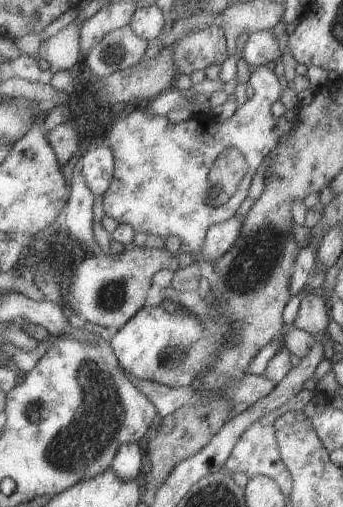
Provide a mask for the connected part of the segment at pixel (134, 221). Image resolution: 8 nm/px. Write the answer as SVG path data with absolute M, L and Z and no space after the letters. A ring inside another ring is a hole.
M265 65L254 67L247 83L254 89L252 98L244 100L244 104L237 106L238 110L222 122L210 113L204 113L194 114L178 124L170 124L164 115L147 115L143 105L138 103L134 104L134 110L130 114L124 118L116 118L112 128L106 132L108 148L113 155L113 178L108 189L102 194L104 215L115 220L118 225L129 225L134 233L147 233L164 240L168 236L175 236L182 241L181 244L188 246L192 253L196 253L203 244L206 230L234 215L247 196L256 169L279 142L279 136L282 136L275 128L275 118L270 111L270 105L278 99L282 91L278 74L279 71L268 70ZM230 149L244 156L244 176L231 198L222 206L212 208L209 201L217 191L210 192L207 173L213 161Z

